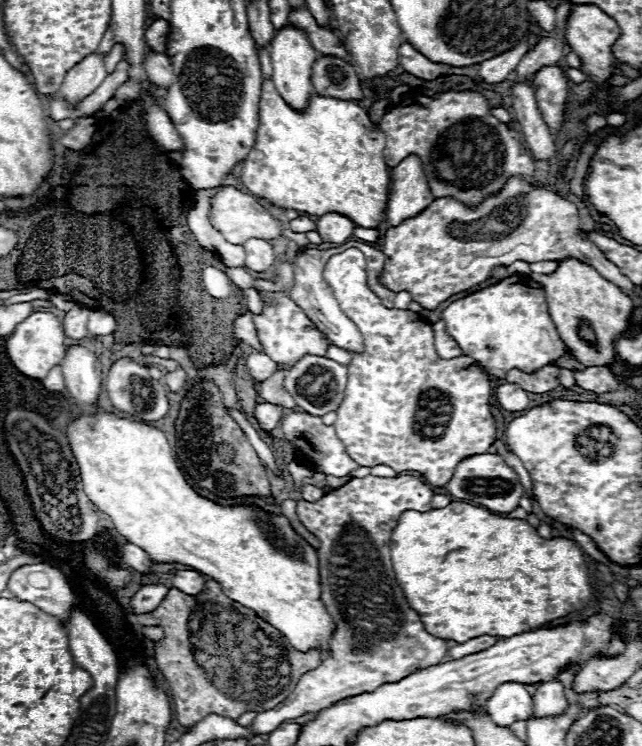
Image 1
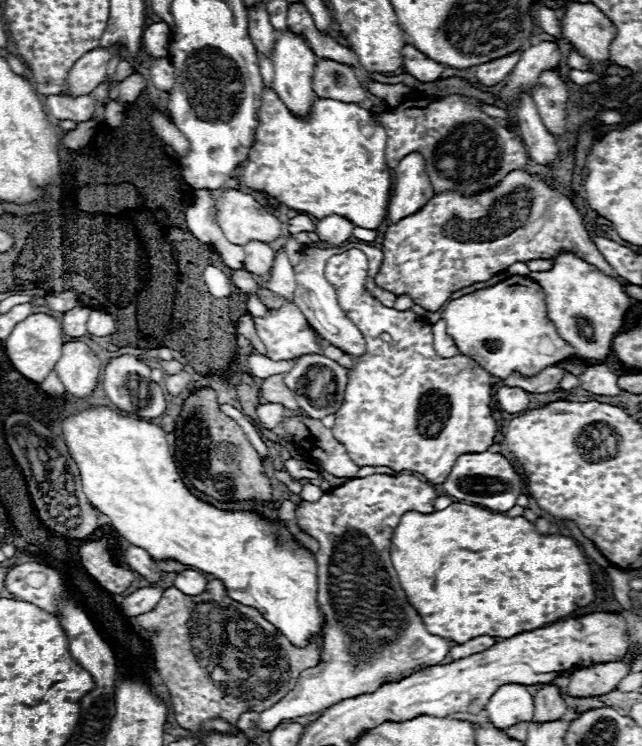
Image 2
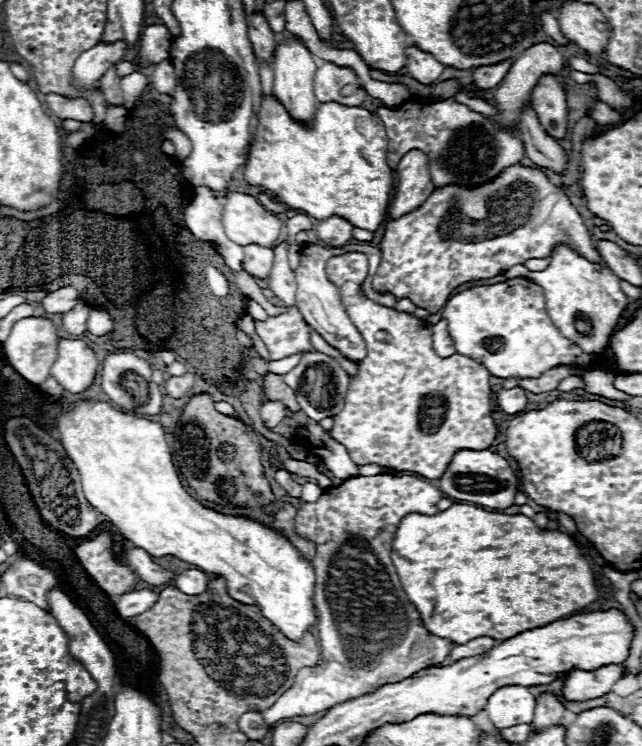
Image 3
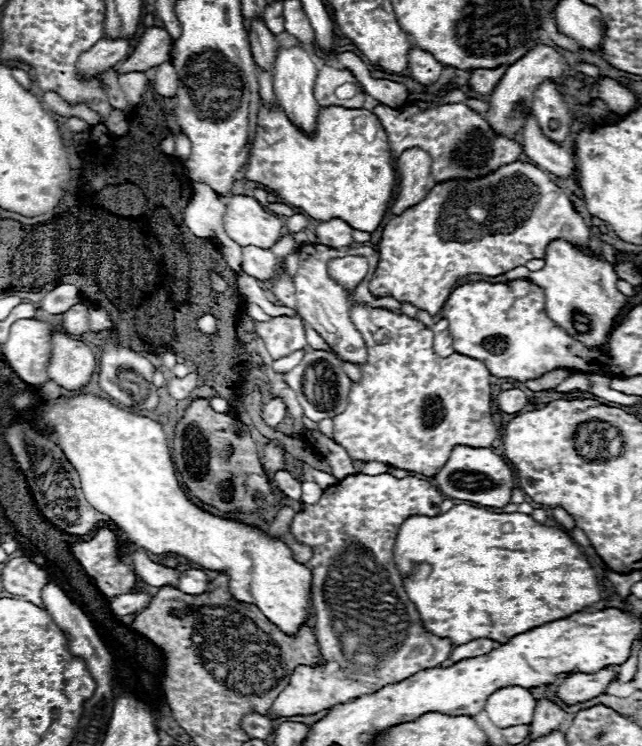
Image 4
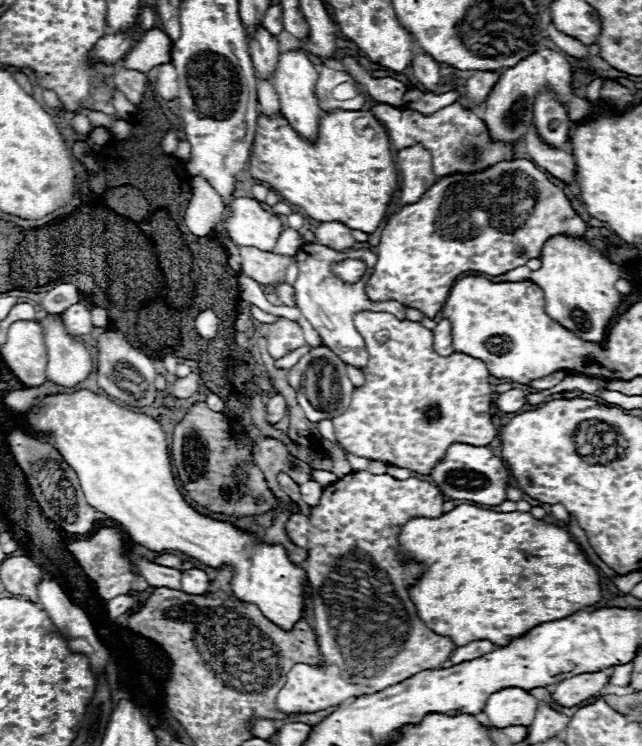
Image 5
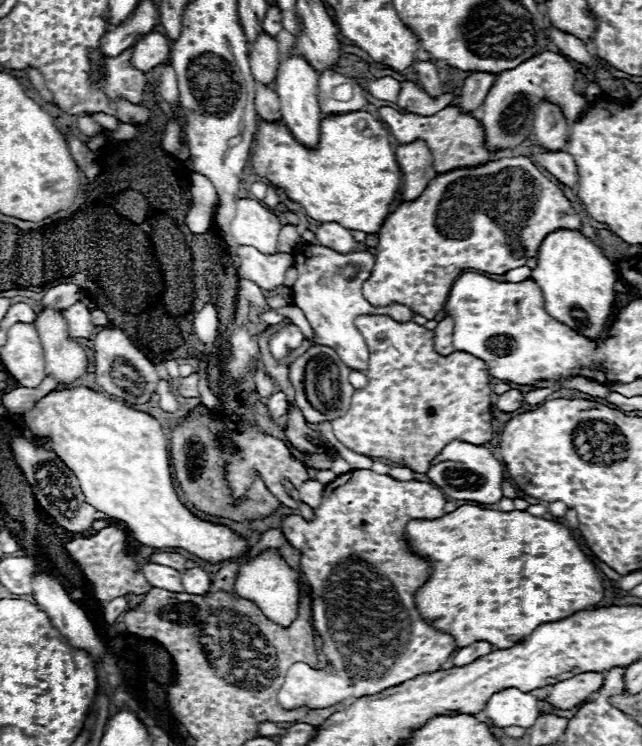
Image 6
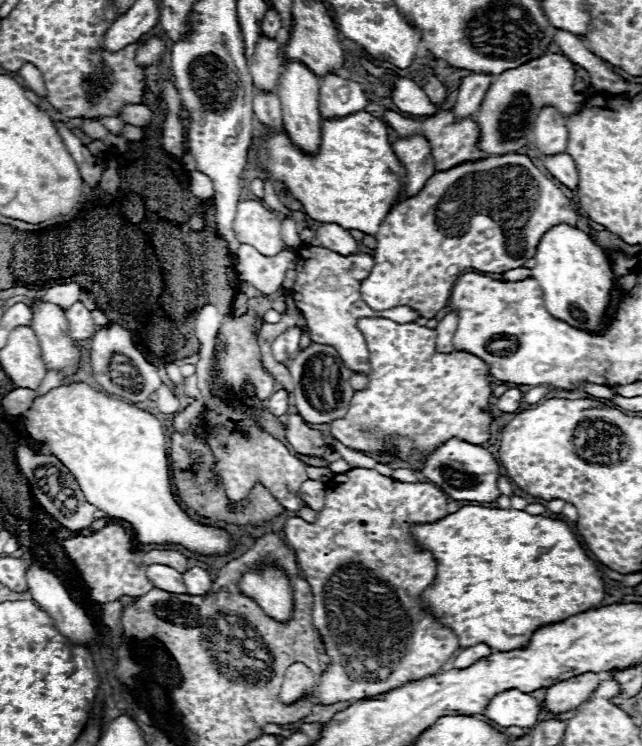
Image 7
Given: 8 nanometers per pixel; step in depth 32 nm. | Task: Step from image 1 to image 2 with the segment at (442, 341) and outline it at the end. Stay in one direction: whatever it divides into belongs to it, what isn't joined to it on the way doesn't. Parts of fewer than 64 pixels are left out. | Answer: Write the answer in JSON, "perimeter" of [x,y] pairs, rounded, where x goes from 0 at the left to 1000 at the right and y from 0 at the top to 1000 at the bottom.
{"perimeter":[[[682,429],[679,434],[673,434],[673,445],[676,445],[676,469],[685,480],[704,480],[704,477],[717,475],[707,456],[695,445],[695,432],[692,429]]]}

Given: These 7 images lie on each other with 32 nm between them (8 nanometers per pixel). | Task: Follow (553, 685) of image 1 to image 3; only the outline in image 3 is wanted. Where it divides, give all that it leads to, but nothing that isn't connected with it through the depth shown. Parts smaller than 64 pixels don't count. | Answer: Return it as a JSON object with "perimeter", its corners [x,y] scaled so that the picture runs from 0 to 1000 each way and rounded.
{"perimeter":[[[844,928],[838,936],[835,936],[835,954],[832,954],[832,965],[829,971],[844,979],[850,973],[860,973],[860,971],[872,971],[875,962],[882,957],[882,949],[879,944],[869,938],[869,933],[863,928]]]}

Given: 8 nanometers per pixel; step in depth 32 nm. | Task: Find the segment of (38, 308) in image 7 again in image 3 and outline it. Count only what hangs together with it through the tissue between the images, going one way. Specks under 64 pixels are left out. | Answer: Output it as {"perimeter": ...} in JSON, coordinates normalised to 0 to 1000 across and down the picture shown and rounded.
{"perimeter":[[[93,453],[90,480],[78,493],[78,501],[112,528],[128,528],[146,515],[146,504],[156,493],[150,475],[134,458],[115,458]]]}

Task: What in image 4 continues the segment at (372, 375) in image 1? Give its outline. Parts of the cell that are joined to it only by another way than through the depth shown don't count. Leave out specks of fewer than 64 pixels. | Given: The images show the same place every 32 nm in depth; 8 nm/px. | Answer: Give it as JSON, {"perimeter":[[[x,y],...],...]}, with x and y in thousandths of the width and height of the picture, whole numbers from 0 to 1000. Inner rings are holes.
{"perimeter":[[[536,343],[511,351],[511,367],[539,389],[551,389],[555,381],[564,378],[570,365],[573,365],[573,351],[567,343]],[[561,408],[548,413],[548,432],[567,450],[573,480],[561,491],[561,512],[548,512],[539,550],[520,560],[520,590],[539,601],[551,617],[592,619],[620,630],[642,630],[676,641],[682,630],[698,619],[707,598],[763,601],[776,584],[766,563],[766,517],[763,499],[748,483],[735,483],[723,475],[704,475],[701,480],[679,477],[673,466],[673,442],[654,429],[632,421],[614,421],[601,413],[579,413]]]}

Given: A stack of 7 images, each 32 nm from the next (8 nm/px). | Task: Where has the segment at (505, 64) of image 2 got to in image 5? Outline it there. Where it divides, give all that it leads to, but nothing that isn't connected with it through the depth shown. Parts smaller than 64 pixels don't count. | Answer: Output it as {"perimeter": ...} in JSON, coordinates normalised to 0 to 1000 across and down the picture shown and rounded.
{"perimeter":[[[741,94],[729,110],[726,110],[726,123],[723,123],[723,134],[729,137],[726,142],[732,142],[732,137],[754,137],[754,131],[760,129],[760,123],[769,118],[773,107],[779,105],[779,97],[760,97],[760,94]]]}

